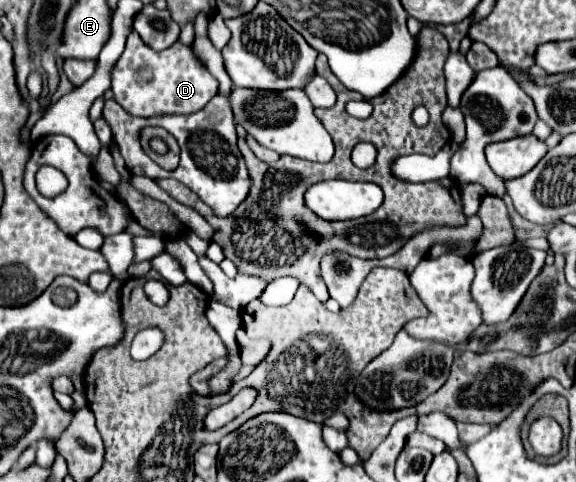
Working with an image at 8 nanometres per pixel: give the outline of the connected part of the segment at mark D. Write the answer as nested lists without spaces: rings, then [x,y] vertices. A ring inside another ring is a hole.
[[[132,30],[126,48],[112,68],[114,100],[132,116],[150,118],[160,114],[192,114],[202,110],[218,92],[218,80],[196,60],[190,46],[174,42],[170,48],[156,52],[142,42]]]

